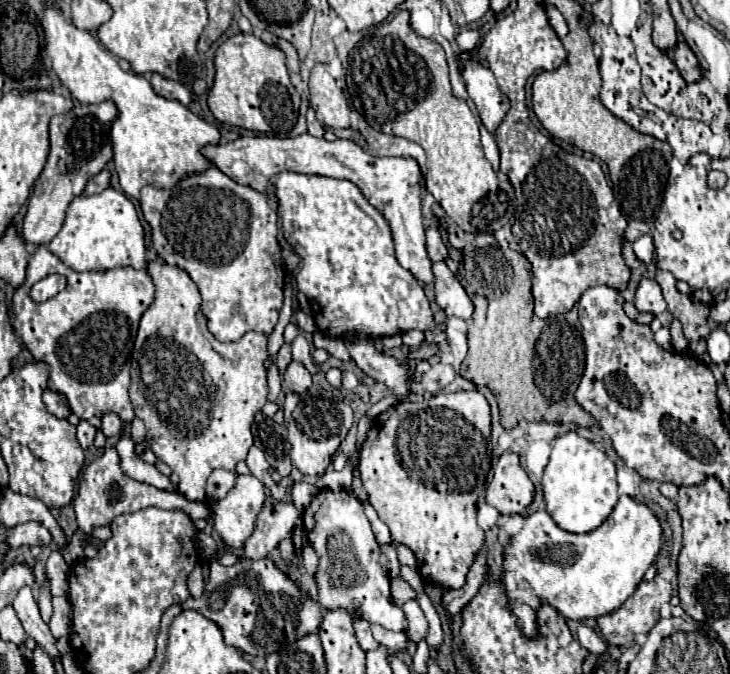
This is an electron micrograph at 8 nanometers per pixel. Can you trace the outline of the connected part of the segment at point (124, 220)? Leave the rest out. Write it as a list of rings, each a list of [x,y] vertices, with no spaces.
[[[111,186],[101,194],[77,196],[69,204],[63,228],[47,248],[73,270],[111,270],[123,266],[141,270],[147,266],[145,232],[137,218],[137,210],[123,192]]]

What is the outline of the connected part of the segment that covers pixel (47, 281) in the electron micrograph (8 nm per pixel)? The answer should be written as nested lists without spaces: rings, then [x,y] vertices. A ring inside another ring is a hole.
[[[47,276],[43,280],[39,280],[33,288],[31,288],[31,298],[35,302],[45,302],[49,298],[53,298],[55,294],[59,294],[65,288],[65,276]]]

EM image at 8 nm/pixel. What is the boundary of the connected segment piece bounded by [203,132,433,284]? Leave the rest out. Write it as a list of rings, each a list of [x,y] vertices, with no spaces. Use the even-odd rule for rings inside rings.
[[[299,134],[295,138],[275,138],[275,136],[245,136],[237,138],[227,144],[207,146],[203,154],[231,180],[237,184],[251,186],[259,192],[265,192],[269,178],[283,172],[301,172],[301,174],[319,174],[331,178],[343,178],[357,184],[363,196],[375,206],[387,220],[393,242],[395,254],[403,268],[409,268],[415,278],[423,284],[433,282],[431,260],[425,250],[425,226],[421,214],[421,170],[413,158],[401,156],[371,156],[361,146],[351,140],[333,140],[327,142],[325,138],[315,138],[311,134]]]

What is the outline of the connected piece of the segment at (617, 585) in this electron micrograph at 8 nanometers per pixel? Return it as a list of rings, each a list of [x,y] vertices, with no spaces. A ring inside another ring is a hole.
[[[621,496],[609,518],[587,534],[573,534],[557,526],[557,522],[549,516],[549,512],[533,512],[525,518],[525,524],[517,536],[511,538],[505,548],[505,576],[503,588],[507,590],[511,610],[519,618],[519,628],[523,628],[525,636],[535,636],[535,616],[537,608],[547,602],[561,616],[583,620],[583,618],[599,618],[601,614],[615,612],[637,588],[639,580],[653,564],[659,548],[661,548],[663,528],[655,512],[645,504],[637,502],[631,496]]]

